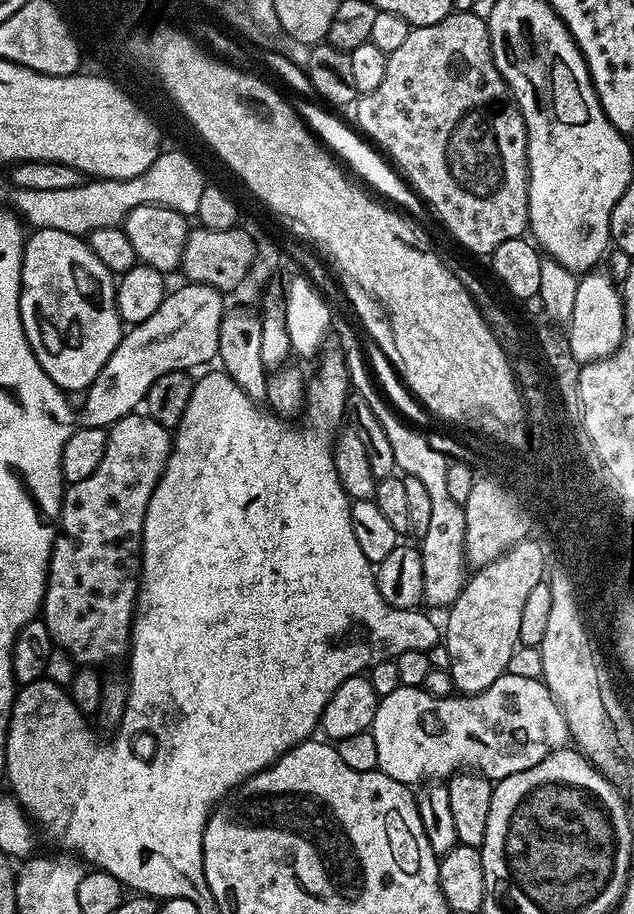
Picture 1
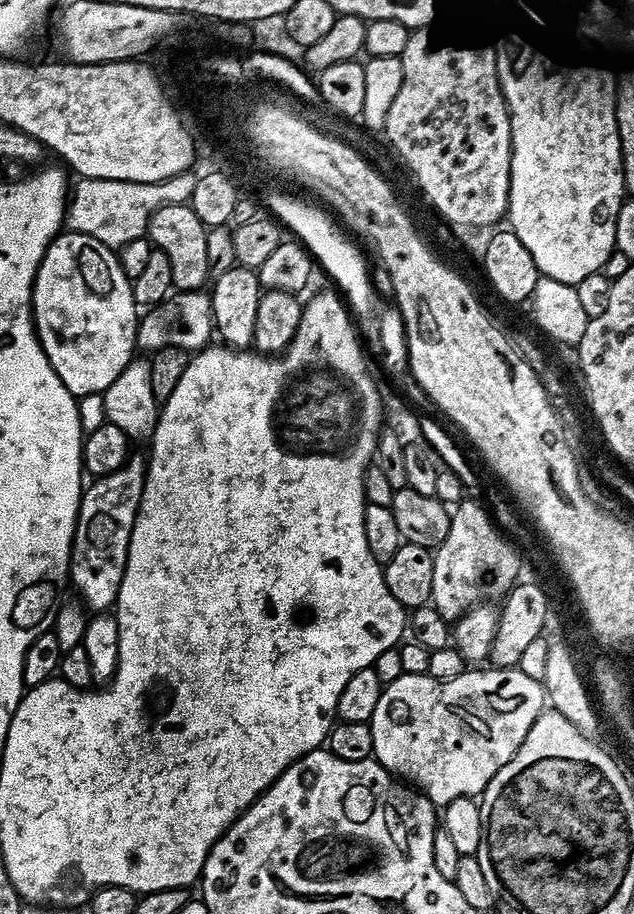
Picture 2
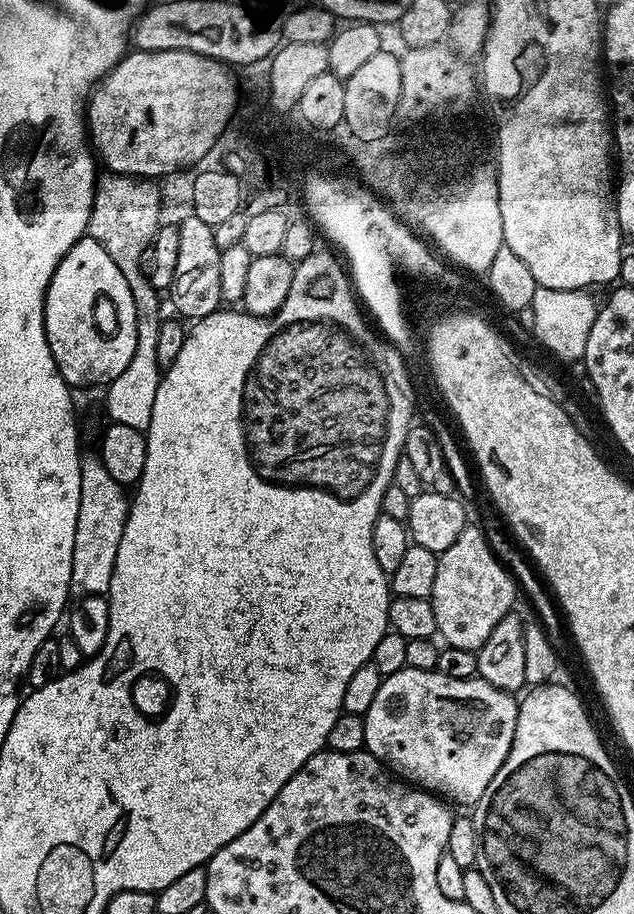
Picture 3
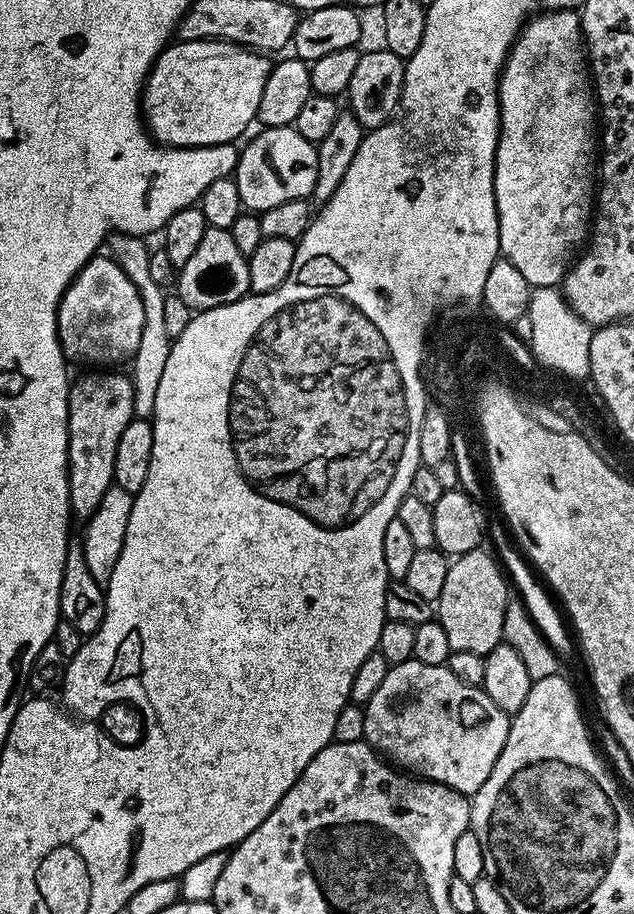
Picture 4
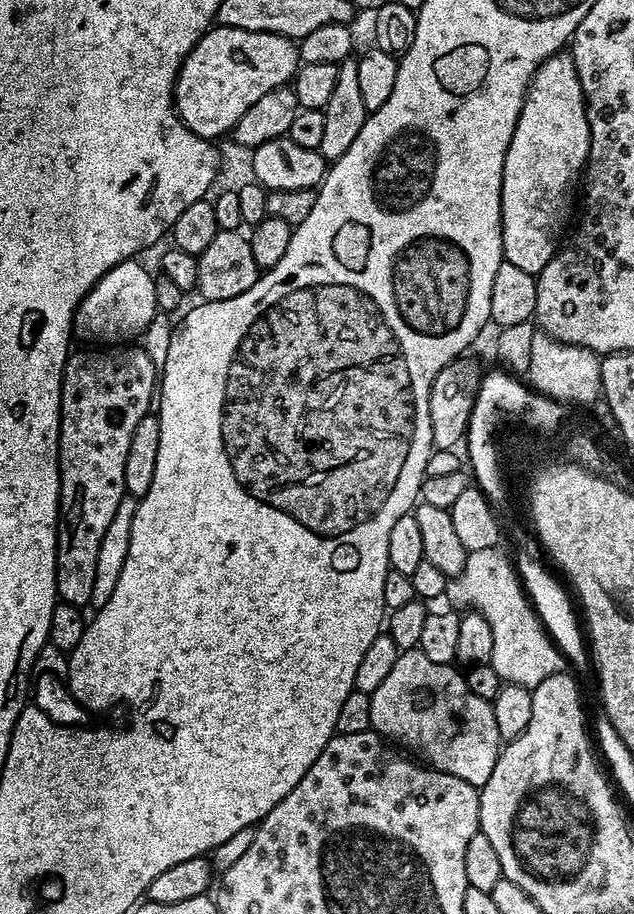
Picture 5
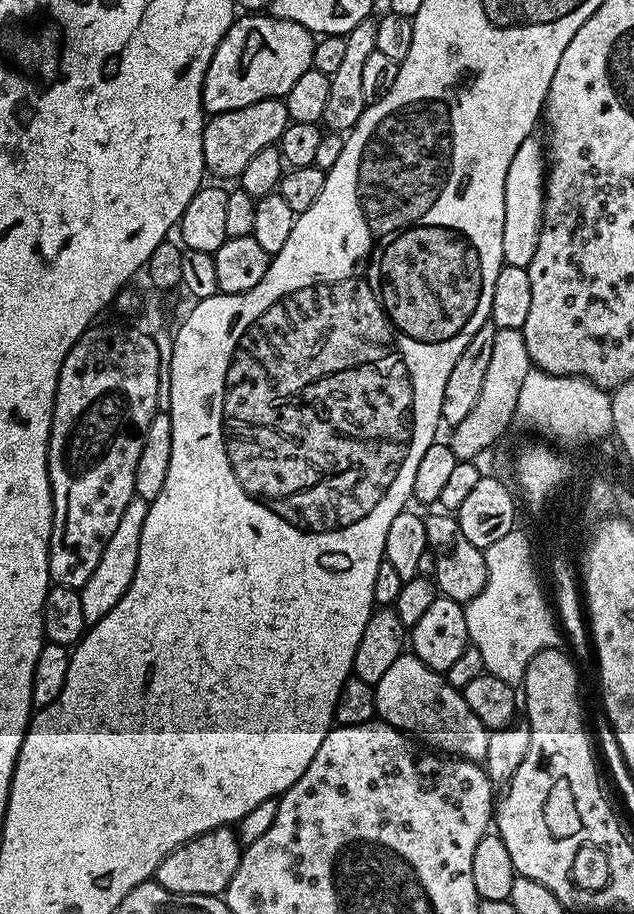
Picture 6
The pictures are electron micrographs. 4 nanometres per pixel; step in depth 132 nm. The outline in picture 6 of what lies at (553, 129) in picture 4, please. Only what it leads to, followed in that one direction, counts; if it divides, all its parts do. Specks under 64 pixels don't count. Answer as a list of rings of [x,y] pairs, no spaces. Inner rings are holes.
[[[529,138],[518,146],[518,154],[506,170],[504,191],[504,221],[502,222],[502,254],[504,263],[527,268],[538,250],[540,227],[544,224],[544,186],[546,183],[546,148],[536,138]]]

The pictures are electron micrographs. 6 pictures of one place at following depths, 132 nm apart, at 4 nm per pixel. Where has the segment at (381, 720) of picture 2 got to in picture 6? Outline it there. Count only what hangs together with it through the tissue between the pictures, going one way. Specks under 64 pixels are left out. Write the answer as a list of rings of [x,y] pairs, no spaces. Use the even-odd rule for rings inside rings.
[[[415,654],[400,655],[374,687],[376,715],[385,724],[423,742],[437,753],[477,762],[486,758],[490,729],[478,718],[478,714],[474,714],[474,710],[470,710],[463,691],[455,688],[447,675],[435,672]]]

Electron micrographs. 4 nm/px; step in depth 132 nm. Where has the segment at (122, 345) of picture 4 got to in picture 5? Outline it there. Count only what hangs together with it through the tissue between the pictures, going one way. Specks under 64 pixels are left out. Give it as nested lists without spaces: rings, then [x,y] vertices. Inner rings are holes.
[[[139,259],[124,260],[118,266],[106,273],[82,298],[76,308],[74,332],[77,337],[84,340],[96,340],[100,346],[116,346],[121,342],[132,342],[135,338],[143,337],[144,332],[158,313],[154,286],[156,276],[148,273],[140,265]]]

